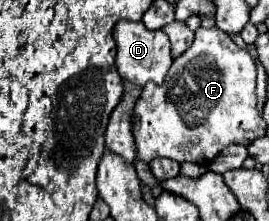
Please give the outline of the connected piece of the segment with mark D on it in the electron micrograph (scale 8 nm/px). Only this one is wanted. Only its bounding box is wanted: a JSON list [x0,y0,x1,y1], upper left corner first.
[114,22,172,86]

